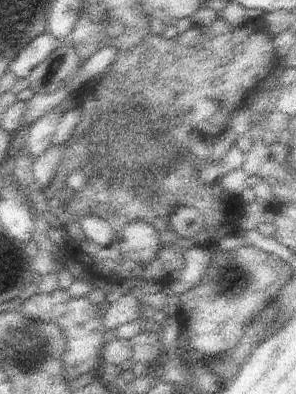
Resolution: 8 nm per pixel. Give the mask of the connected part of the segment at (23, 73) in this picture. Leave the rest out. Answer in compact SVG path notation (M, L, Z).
M50 32L38 34L31 42L21 49L21 52L8 64L7 71L12 72L18 79L27 78L31 70L51 52L59 48L63 40L55 38Z

